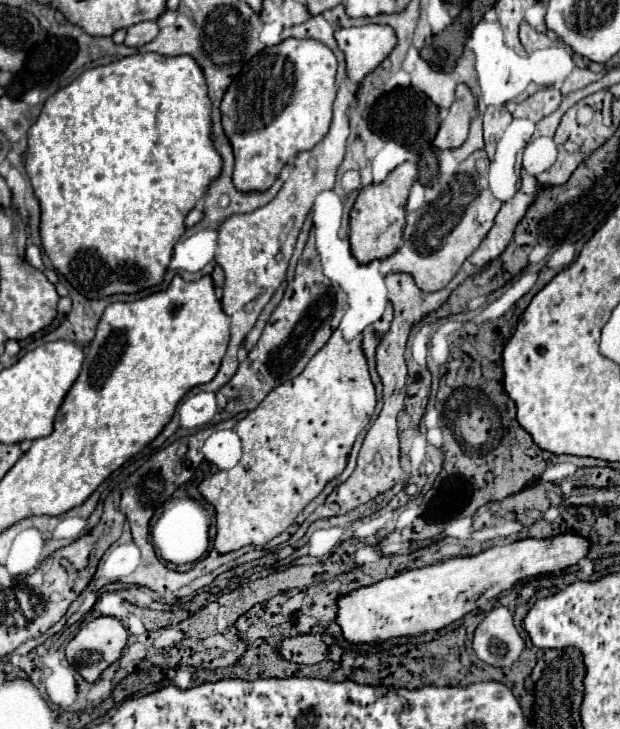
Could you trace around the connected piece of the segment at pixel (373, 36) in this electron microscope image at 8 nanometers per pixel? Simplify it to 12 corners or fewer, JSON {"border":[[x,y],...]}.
{"border":[[390,26],[338,28],[348,76],[360,84],[394,48]]}

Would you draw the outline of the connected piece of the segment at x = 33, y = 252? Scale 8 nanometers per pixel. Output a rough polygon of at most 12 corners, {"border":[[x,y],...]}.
{"border":[[26,244],[26,260],[42,270],[40,248],[34,244]]}

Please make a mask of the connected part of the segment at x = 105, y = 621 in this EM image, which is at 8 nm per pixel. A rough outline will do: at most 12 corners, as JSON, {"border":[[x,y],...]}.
{"border":[[100,616],[66,646],[66,660],[86,682],[126,648],[120,620]]}

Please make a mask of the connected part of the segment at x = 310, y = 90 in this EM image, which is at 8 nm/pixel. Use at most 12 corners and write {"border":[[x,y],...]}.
{"border":[[286,38],[226,88],[234,186],[266,192],[328,132],[336,56]]}

